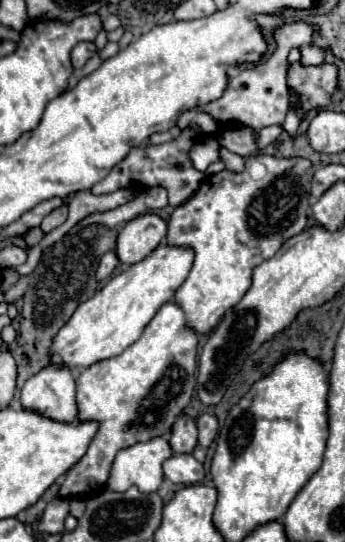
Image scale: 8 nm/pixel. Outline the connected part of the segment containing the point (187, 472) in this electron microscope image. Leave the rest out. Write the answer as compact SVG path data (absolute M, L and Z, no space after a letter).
M174 454L164 462L164 476L174 484L188 486L204 478L204 468L192 454Z

